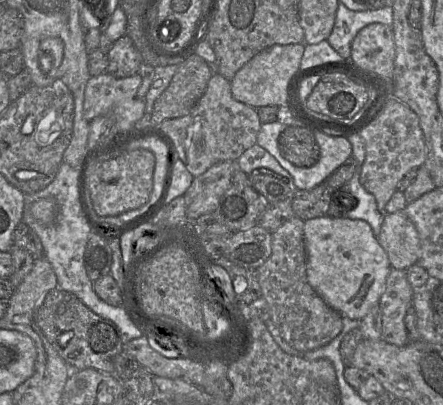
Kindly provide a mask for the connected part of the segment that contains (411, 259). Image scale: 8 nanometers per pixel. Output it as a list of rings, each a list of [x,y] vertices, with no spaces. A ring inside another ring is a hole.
[[[404,211],[384,214],[378,241],[394,269],[406,270],[421,256],[418,232]]]

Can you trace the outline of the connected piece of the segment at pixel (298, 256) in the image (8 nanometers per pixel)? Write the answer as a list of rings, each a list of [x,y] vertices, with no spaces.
[[[294,216],[272,233],[269,258],[257,268],[262,297],[282,338],[301,353],[320,348],[332,341],[343,328],[342,315],[331,308],[311,287],[306,276],[304,220]]]

